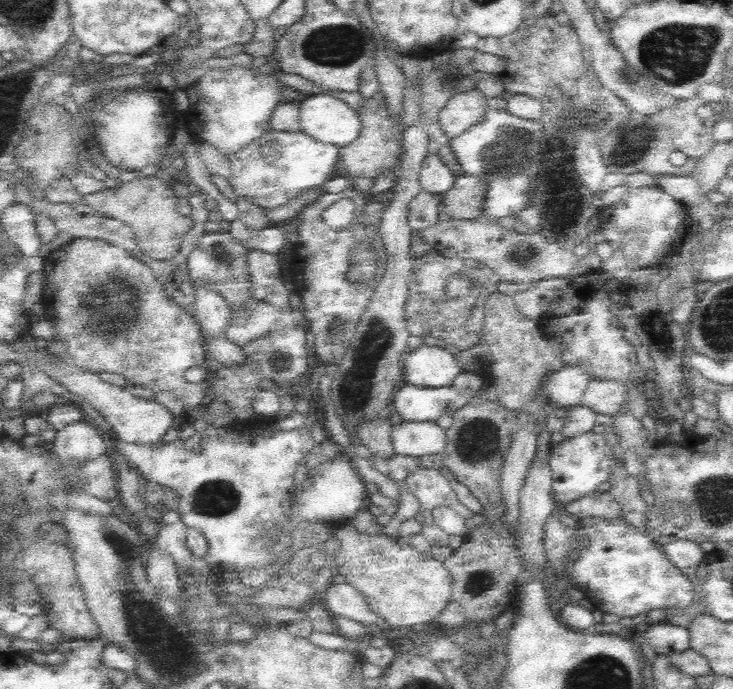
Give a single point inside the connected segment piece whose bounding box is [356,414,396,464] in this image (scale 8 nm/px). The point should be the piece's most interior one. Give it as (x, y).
(376, 435)

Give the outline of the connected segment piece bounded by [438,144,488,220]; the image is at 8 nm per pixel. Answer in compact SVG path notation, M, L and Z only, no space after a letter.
M442 146L438 156L452 172L452 188L440 196L442 200L442 214L450 214L452 220L476 220L482 218L484 212L484 198L488 184L482 178L474 178L462 172L454 152L448 146Z

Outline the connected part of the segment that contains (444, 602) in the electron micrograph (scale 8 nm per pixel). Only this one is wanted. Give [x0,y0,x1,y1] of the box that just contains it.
[334,522,452,632]

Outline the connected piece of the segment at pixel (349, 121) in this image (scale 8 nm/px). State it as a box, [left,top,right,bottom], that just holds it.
[300,92,362,148]

